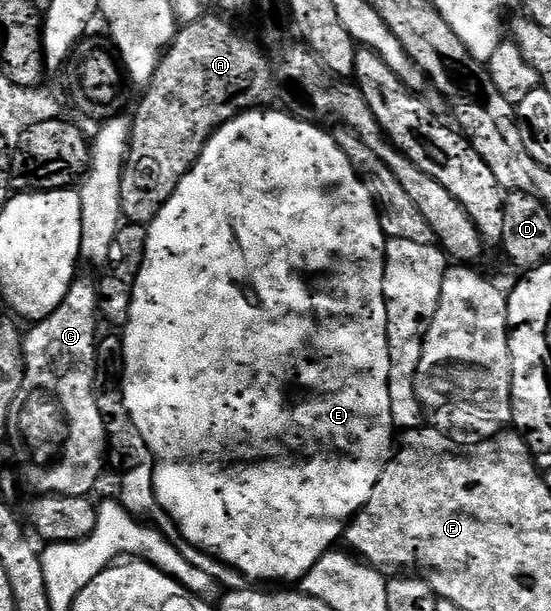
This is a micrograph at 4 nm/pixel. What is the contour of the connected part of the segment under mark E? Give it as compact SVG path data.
M273 107L248 109L245 113L238 113L225 125L220 125L213 133L213 138L203 147L197 161L183 175L177 185L176 191L167 199L167 203L155 215L155 219L147 227L147 247L143 255L143 267L139 271L139 279L135 279L135 291L131 299L129 316L123 326L123 340L125 352L123 354L123 376L121 390L123 399L127 403L127 411L139 433L147 439L149 450L153 452L153 479L154 493L158 497L161 510L177 525L180 536L195 547L203 547L203 551L210 558L227 563L235 567L250 582L265 583L261 581L293 581L300 582L301 578L315 567L315 563L323 554L334 548L336 541L340 542L345 536L345 527L371 499L371 491L375 491L375 483L379 483L379 475L387 467L390 457L395 452L395 426L391 419L391 351L387 347L387 303L383 299L383 275L385 274L385 243L386 235L381 226L381 214L377 203L373 199L373 192L362 181L355 171L351 159L339 147L336 136L332 132L320 129L309 121L300 121L289 113L276 113Z

